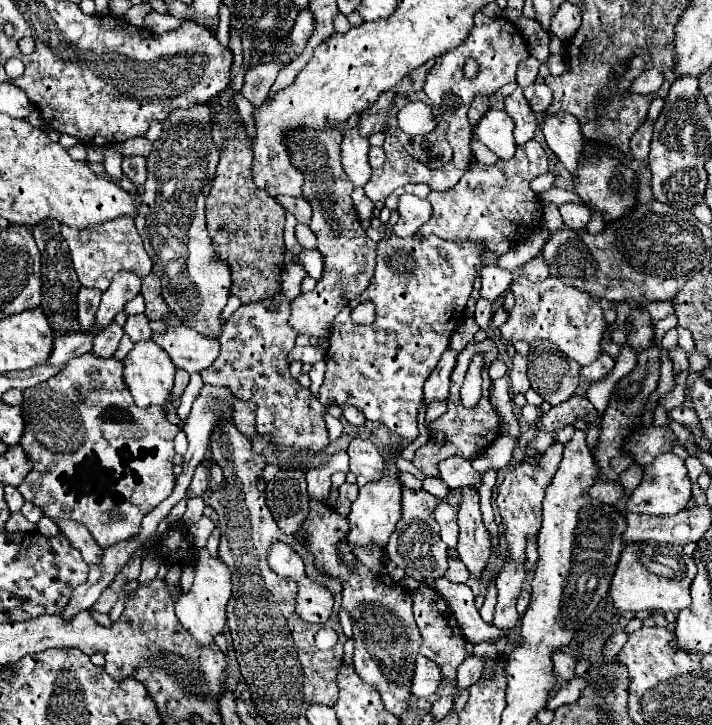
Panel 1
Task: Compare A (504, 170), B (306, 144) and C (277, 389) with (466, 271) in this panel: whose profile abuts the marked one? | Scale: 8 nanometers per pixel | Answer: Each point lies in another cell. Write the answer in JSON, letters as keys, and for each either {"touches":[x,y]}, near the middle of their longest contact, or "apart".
{"A":{"touches":[452,240]},"B":{"touches":[358,294]},"C":{"touches":[321,402]}}

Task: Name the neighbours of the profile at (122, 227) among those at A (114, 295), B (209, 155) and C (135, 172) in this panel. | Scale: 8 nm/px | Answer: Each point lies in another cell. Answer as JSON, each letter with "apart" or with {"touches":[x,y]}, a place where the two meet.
{"A":{"touches":[122,271]},"B":{"touches":[143,244]},"C":"apart"}

